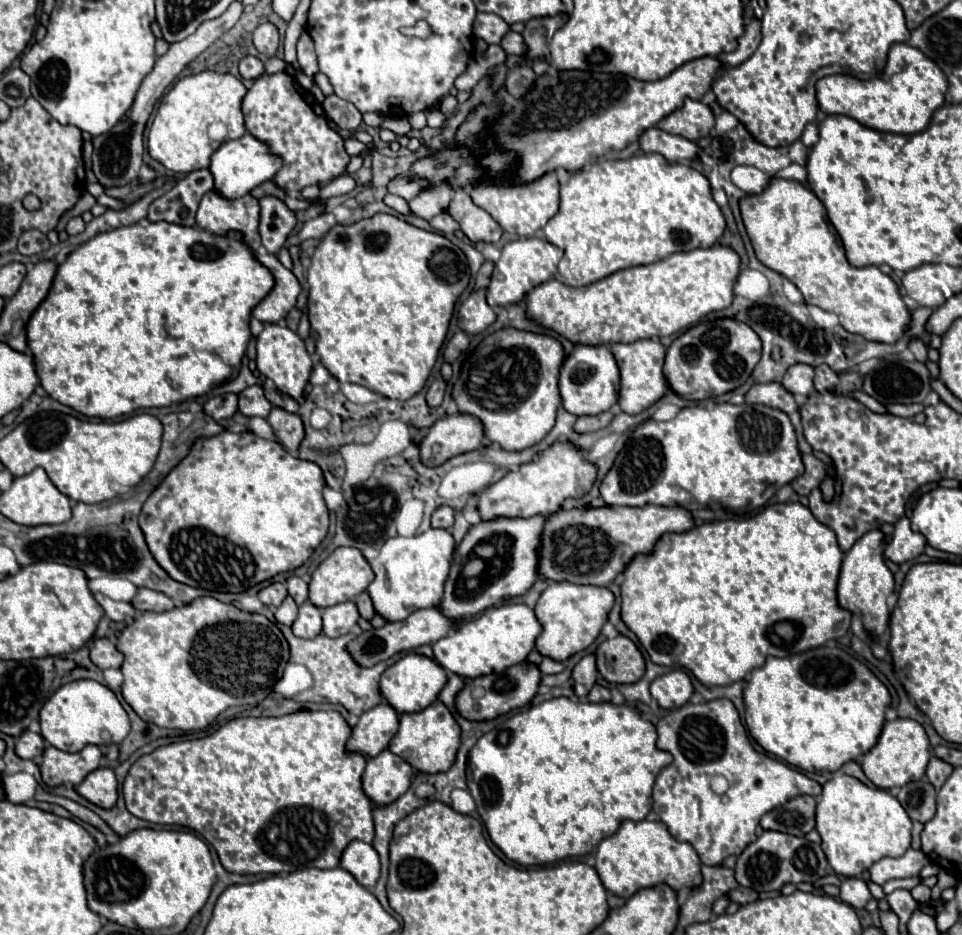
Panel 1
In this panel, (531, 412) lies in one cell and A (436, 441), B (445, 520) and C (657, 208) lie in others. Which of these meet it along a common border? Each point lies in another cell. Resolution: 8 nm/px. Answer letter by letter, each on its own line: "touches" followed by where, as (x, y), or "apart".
A: touches (478, 419)
B: apart
C: apart

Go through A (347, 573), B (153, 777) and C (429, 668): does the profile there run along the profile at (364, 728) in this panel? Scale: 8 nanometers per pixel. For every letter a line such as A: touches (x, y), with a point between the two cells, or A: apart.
A: apart
B: touches (352, 750)
C: touches (393, 707)

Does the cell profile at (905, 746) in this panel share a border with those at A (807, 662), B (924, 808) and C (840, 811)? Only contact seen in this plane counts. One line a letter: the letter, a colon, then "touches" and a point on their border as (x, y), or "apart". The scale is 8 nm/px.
A: touches (875, 743)
B: touches (907, 783)
C: touches (883, 788)

